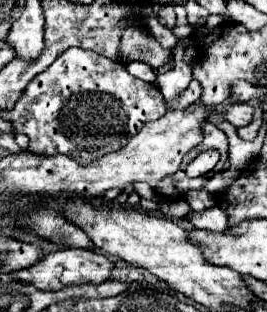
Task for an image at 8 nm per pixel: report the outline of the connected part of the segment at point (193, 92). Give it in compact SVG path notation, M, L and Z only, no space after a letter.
M191 80L189 88L175 100L169 104L169 108L177 108L177 104L193 104L195 100L199 100L201 96L201 84L197 84L197 80Z

